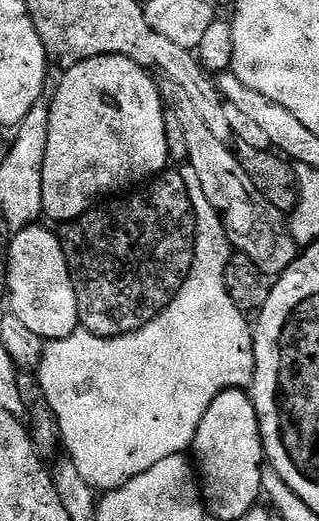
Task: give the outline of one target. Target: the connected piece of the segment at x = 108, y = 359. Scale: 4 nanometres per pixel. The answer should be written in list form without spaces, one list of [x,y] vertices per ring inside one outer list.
[[[191,185],[190,199],[194,205],[196,220],[194,259],[190,277],[182,285],[178,295],[168,304],[168,308],[164,308],[164,312],[160,312],[148,324],[144,324],[144,328],[119,338],[101,338],[79,328],[67,338],[55,338],[47,341],[42,347],[42,363],[36,368],[36,373],[38,382],[44,388],[44,396],[48,396],[48,404],[52,404],[52,412],[56,412],[56,420],[62,433],[61,445],[68,457],[76,464],[80,476],[84,476],[84,480],[88,480],[88,484],[98,492],[115,490],[117,486],[122,486],[128,480],[140,476],[140,472],[148,472],[152,464],[160,464],[162,460],[168,460],[168,456],[186,454],[193,447],[196,428],[200,428],[200,420],[204,420],[204,412],[208,412],[208,404],[212,404],[212,400],[216,400],[220,392],[249,387],[254,380],[254,332],[247,315],[243,314],[240,308],[236,308],[236,304],[232,304],[232,296],[228,296],[226,287],[226,266],[230,263],[232,253],[230,237],[226,235],[226,226],[218,210],[212,208],[208,196],[199,185]]]

